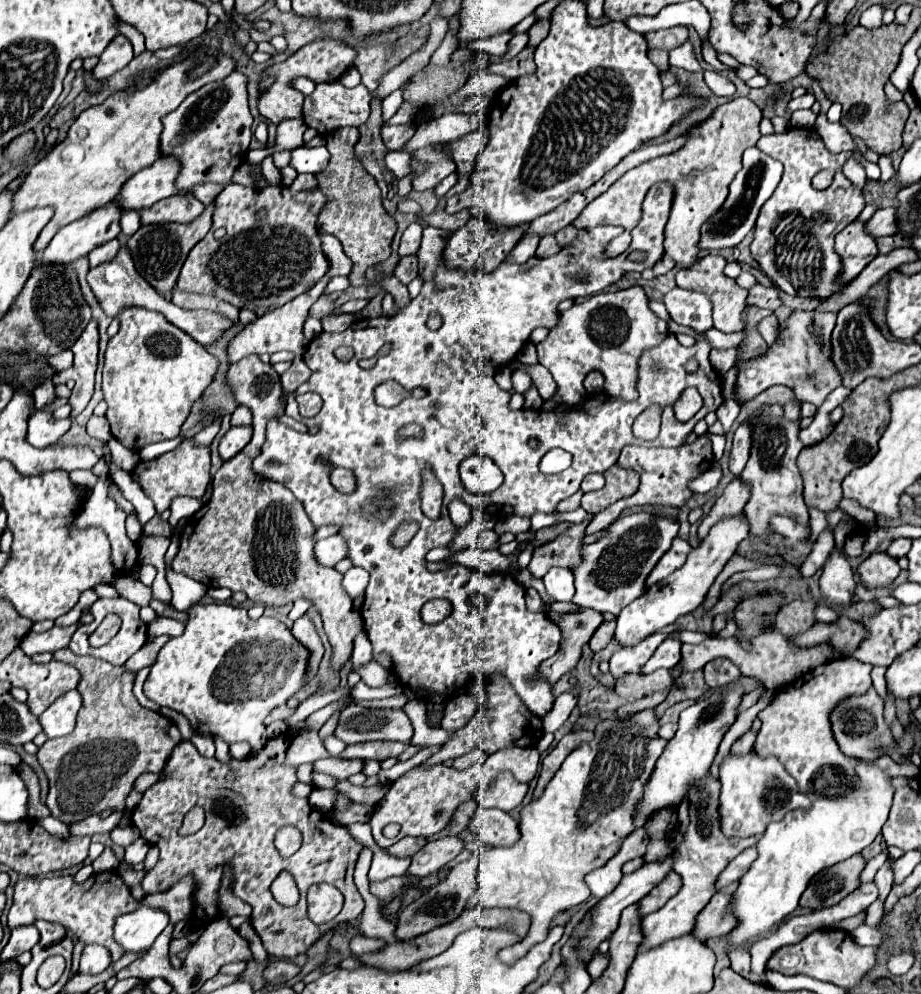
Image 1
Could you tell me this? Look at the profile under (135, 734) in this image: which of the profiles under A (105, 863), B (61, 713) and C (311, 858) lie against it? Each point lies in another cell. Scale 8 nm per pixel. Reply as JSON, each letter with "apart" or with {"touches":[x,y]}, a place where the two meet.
{"A":"apart","B":{"touches":[76,717]},"C":{"touches":[169,756]}}

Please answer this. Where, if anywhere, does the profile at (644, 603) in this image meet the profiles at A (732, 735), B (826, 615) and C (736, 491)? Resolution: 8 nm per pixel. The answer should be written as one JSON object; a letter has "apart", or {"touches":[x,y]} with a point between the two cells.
{"A":"apart","B":"apart","C":{"touches":[719,521]}}

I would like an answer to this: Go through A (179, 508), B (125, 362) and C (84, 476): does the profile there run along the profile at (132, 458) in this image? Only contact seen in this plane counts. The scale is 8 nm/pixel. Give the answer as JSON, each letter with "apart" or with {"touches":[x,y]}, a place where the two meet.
{"A":"apart","B":{"touches":[123,444]},"C":"apart"}

